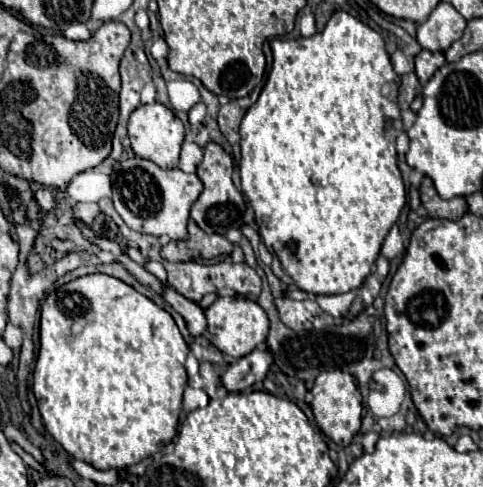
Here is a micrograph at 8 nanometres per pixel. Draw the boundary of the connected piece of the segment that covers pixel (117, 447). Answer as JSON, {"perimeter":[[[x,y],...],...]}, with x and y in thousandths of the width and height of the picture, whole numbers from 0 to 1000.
{"perimeter":[[[190,561],[161,569],[87,622],[83,717],[70,754],[70,815],[95,885],[153,938],[199,963],[248,963],[331,926],[364,893],[377,807],[389,791],[381,745],[389,706],[356,647],[257,577]]]}

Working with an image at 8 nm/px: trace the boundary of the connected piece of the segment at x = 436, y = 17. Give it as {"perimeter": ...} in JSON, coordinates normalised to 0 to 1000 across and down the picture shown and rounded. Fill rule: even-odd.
{"perimeter":[[[907,6],[890,35],[865,51],[865,88],[886,105],[923,105],[961,68],[965,39],[932,10]]]}

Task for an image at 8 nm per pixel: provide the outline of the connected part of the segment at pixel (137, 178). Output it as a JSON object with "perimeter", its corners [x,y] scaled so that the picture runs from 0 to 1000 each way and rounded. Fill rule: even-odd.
{"perimeter":[[[290,322],[257,326],[232,355],[232,417],[257,458],[290,478],[348,483],[352,491],[385,491],[385,458],[393,446],[393,421],[418,396],[418,372],[406,359],[389,359],[373,347],[331,347],[323,335]]]}

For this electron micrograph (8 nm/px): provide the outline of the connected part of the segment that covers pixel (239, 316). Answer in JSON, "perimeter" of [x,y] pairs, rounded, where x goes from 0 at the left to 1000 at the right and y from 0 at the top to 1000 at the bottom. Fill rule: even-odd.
{"perimeter":[[[451,610],[427,634],[427,655],[431,655],[431,684],[439,688],[439,708],[455,717],[464,729],[476,729],[489,737],[513,729],[522,717],[547,704],[555,688],[555,647],[530,618],[518,618],[518,614]]]}

